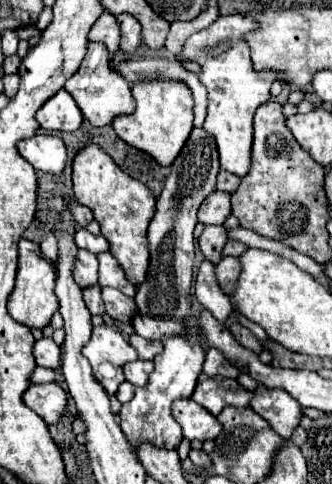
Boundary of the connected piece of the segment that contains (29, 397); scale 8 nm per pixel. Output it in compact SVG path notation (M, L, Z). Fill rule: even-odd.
M56 382L50 384L32 384L24 392L24 404L32 408L46 424L56 424L66 410L66 394Z

